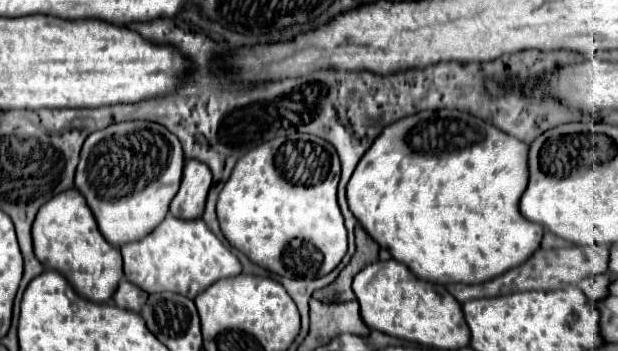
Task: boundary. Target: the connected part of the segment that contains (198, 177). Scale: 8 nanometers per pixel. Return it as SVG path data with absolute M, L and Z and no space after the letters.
M187 159L177 195L171 201L171 213L179 219L199 219L205 209L211 187L211 169L197 159Z

